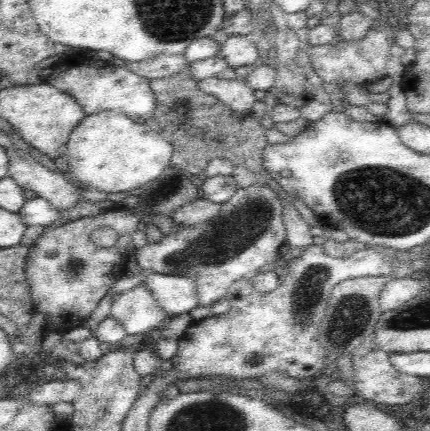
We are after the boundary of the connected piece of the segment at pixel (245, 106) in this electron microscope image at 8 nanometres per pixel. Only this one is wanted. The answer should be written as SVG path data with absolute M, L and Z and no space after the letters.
M215 76L197 81L197 86L199 86L201 91L214 95L229 110L236 113L251 112L251 107L253 107L253 103L256 101L255 90L241 78L227 80Z

